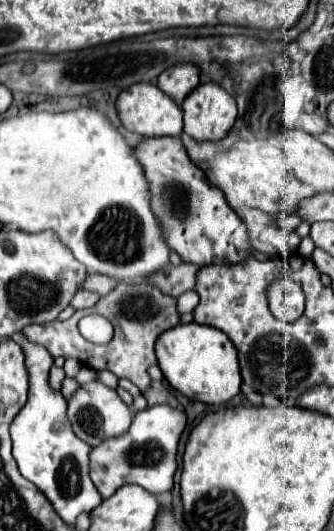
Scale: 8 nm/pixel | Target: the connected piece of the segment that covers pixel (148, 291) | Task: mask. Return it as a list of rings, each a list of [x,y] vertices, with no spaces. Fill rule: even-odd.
[[[119,283],[119,287],[115,291],[111,291],[109,295],[103,295],[95,307],[75,311],[75,315],[69,317],[67,321],[53,321],[45,323],[45,325],[27,325],[27,327],[23,327],[21,333],[23,333],[23,337],[27,337],[27,341],[45,347],[53,357],[65,357],[65,359],[73,357],[81,365],[91,367],[95,371],[109,369],[117,377],[129,379],[141,391],[145,391],[145,387],[149,387],[149,383],[151,383],[147,367],[157,361],[155,349],[153,349],[155,341],[163,331],[167,331],[175,325],[179,325],[179,313],[177,313],[175,299],[171,295],[165,295],[157,287],[147,285],[147,283],[129,283],[129,285]],[[89,313],[103,315],[105,319],[109,319],[113,323],[115,335],[109,343],[95,345],[81,337],[77,323],[81,317],[85,317]]]

